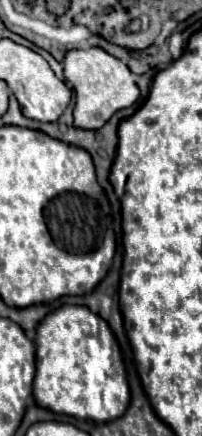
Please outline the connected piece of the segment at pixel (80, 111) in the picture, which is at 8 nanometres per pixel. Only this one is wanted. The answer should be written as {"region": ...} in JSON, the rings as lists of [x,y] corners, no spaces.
{"region":[[[100,47],[68,51],[64,59],[64,77],[72,85],[76,95],[74,125],[80,129],[100,129],[118,109],[130,107],[140,95],[140,89],[128,65]]]}

